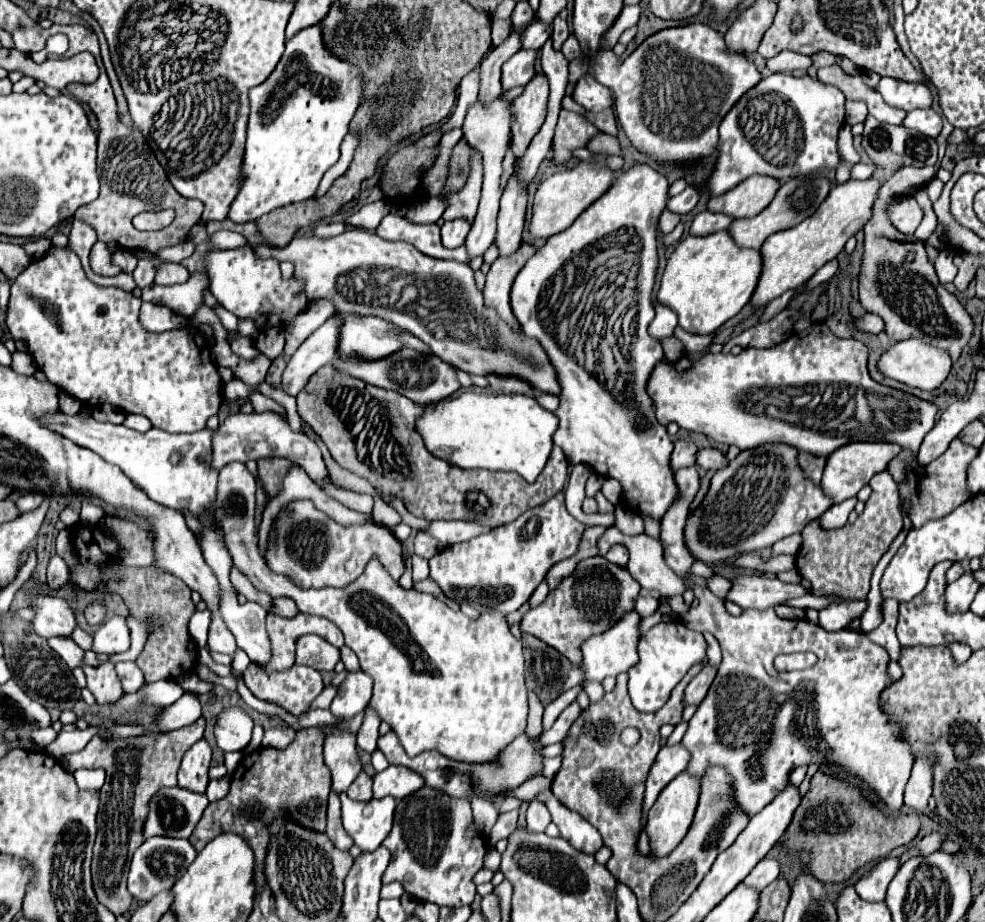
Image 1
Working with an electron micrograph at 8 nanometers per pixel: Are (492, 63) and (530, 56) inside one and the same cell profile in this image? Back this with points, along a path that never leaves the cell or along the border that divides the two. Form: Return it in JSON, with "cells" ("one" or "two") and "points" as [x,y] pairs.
{"cells":"two","points":[[504,92],[501,85],[502,66],[505,64],[505,61],[508,61],[520,49]]}

